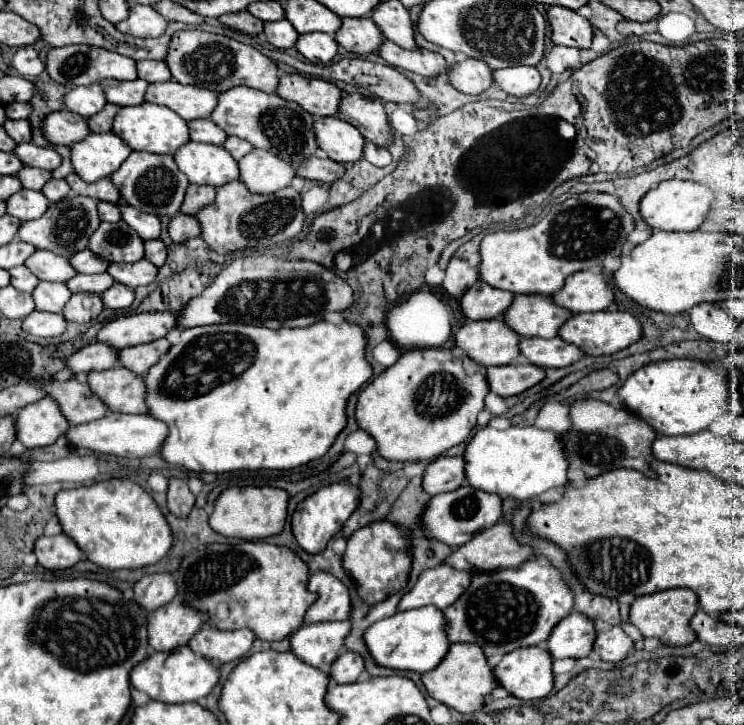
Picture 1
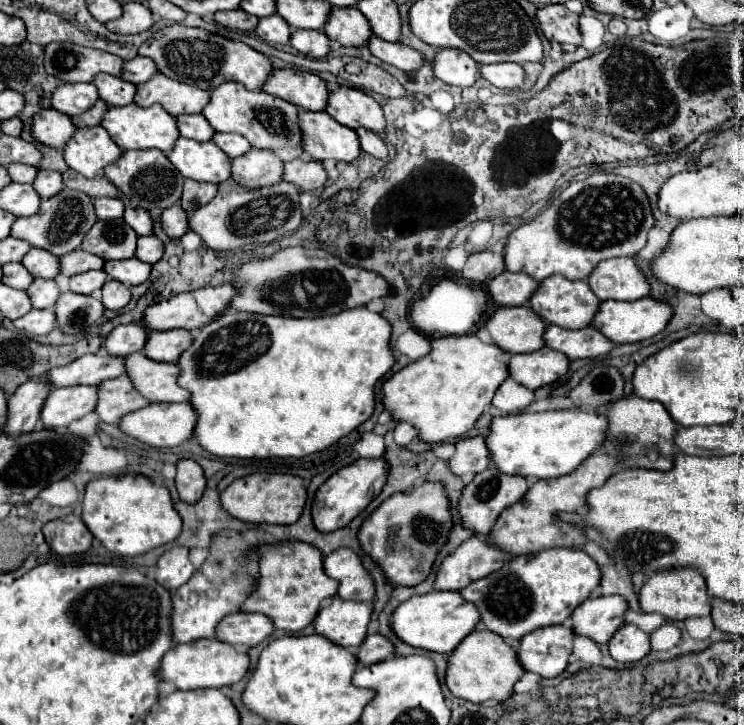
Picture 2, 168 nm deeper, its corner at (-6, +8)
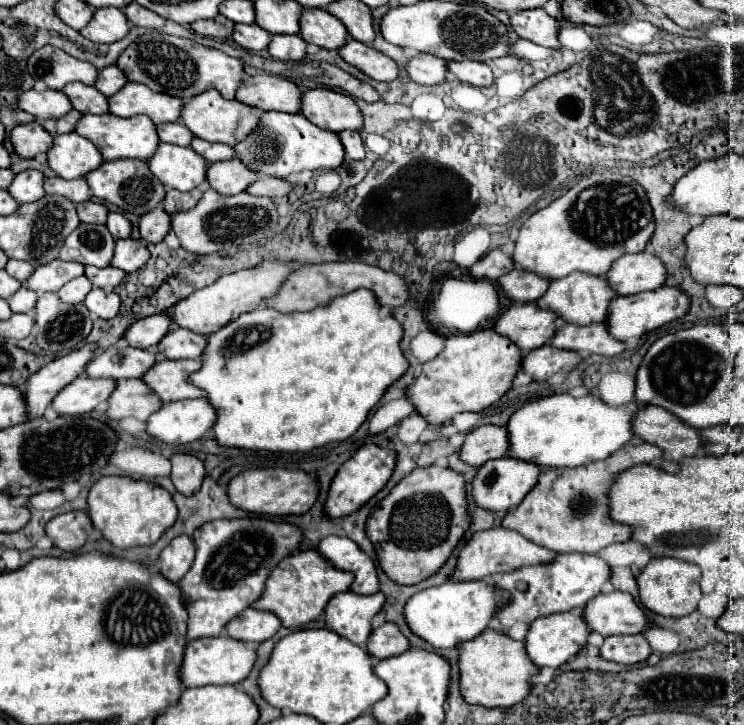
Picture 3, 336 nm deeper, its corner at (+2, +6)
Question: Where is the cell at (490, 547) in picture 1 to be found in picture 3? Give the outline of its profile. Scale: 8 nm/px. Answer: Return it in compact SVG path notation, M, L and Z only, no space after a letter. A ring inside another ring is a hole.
M650 443L626 445L626 449L616 451L604 461L588 463L584 467L568 467L568 471L544 469L540 473L538 485L522 499L522 503L512 509L502 525L522 533L526 539L534 541L540 547L552 549L556 553L598 553L600 549L612 543L630 541L634 527L616 523L610 519L608 493L610 485L616 481L616 475L622 471L640 465L652 463L662 457L662 451Z

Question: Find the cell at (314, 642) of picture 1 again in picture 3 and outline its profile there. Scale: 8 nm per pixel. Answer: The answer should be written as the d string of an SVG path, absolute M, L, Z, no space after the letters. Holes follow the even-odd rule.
M352 591L336 593L326 607L326 627L364 647L372 633L372 619L382 609L386 595L358 595Z

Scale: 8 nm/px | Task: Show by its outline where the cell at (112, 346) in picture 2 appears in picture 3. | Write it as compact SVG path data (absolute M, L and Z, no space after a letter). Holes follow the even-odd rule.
M158 313L132 323L132 327L124 333L124 337L130 341L130 345L150 349L160 343L160 339L170 331L170 327L172 319L166 313Z

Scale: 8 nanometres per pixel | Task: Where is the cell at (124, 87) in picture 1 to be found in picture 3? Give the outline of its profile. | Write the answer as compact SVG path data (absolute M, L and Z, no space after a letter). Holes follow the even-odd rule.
M68 83L64 89L64 95L68 95L72 109L84 113L94 113L94 115L102 115L108 113L108 99L96 91L96 87L90 85L82 85L82 83Z

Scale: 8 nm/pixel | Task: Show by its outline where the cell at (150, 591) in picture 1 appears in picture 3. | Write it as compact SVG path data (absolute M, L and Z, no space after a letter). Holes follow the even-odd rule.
M190 535L174 537L164 547L164 551L160 553L160 561L162 561L160 573L166 579L178 583L194 563L194 541L192 541L192 537Z

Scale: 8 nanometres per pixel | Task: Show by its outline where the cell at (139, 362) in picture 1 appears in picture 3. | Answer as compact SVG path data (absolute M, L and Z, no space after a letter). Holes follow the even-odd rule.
M188 329L170 331L156 347L162 359L196 359L204 353L206 337Z

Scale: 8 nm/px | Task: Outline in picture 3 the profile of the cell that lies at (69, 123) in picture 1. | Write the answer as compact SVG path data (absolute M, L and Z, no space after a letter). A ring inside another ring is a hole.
M36 121L18 125L10 139L14 153L22 159L34 159L38 153L46 153L52 147L52 135L48 135L48 131Z

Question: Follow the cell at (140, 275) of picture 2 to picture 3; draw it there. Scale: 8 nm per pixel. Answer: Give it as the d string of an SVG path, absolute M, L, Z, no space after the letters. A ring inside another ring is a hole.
M86 267L84 275L90 279L94 287L100 287L100 289L114 289L126 277L124 271L114 269L114 267L102 267L102 269Z

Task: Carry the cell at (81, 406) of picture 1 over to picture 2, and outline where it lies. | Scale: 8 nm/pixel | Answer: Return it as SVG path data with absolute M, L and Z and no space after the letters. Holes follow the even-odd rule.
M120 375L116 379L106 379L98 385L98 403L94 413L104 423L116 423L122 415L142 409L144 405L148 405L148 401L136 393L126 375Z

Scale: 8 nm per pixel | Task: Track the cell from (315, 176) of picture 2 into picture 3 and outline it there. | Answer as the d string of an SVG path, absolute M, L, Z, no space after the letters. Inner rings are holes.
M264 177L264 179L256 179L250 187L248 187L248 191L250 191L250 195L256 195L256 197L270 197L270 199L274 199L274 197L280 197L280 195L286 195L286 193L290 193L290 189L292 189L292 183L290 181L284 181L284 179L272 179L272 177Z

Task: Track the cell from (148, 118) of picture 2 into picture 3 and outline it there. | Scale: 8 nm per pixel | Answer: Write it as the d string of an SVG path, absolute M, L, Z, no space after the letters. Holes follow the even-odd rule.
M82 115L80 121L74 127L76 133L90 139L96 149L102 153L104 161L116 161L116 159L142 159L148 161L156 147L160 145L160 139L156 135L156 125L146 115L136 115L128 119L120 119L116 115Z

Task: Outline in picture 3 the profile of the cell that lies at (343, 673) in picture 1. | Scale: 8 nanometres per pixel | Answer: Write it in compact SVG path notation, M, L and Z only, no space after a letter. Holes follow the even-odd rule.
M386 621L382 627L374 629L370 635L370 641L368 641L368 653L378 661L384 657L400 655L408 647L410 647L408 639L400 633L398 625L390 623L390 621Z

